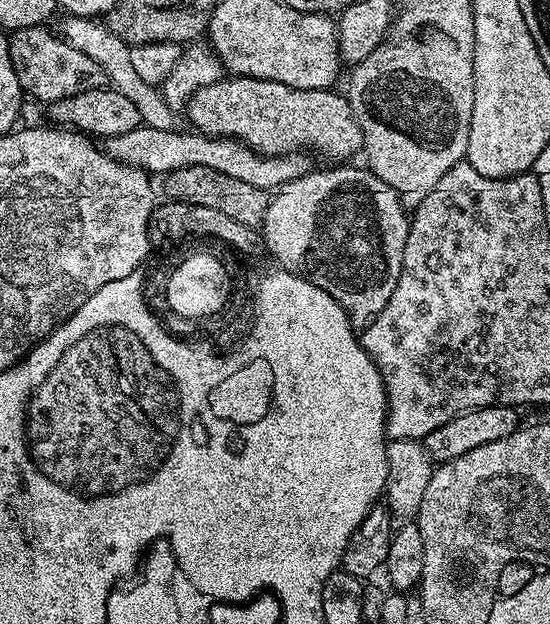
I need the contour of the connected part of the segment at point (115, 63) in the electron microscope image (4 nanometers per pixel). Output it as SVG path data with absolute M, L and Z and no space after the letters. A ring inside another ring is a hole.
M68 16L65 19L64 31L62 31L64 41L71 44L74 49L81 50L87 56L89 63L95 69L97 66L112 81L109 83L114 89L122 92L122 96L126 96L132 101L134 108L138 108L138 116L143 125L159 130L177 129L177 111L171 110L166 104L163 93L153 83L142 80L142 76L138 76L138 71L130 61L132 47L128 43L123 42L118 36L114 36L114 32L110 32L108 26L96 18Z

